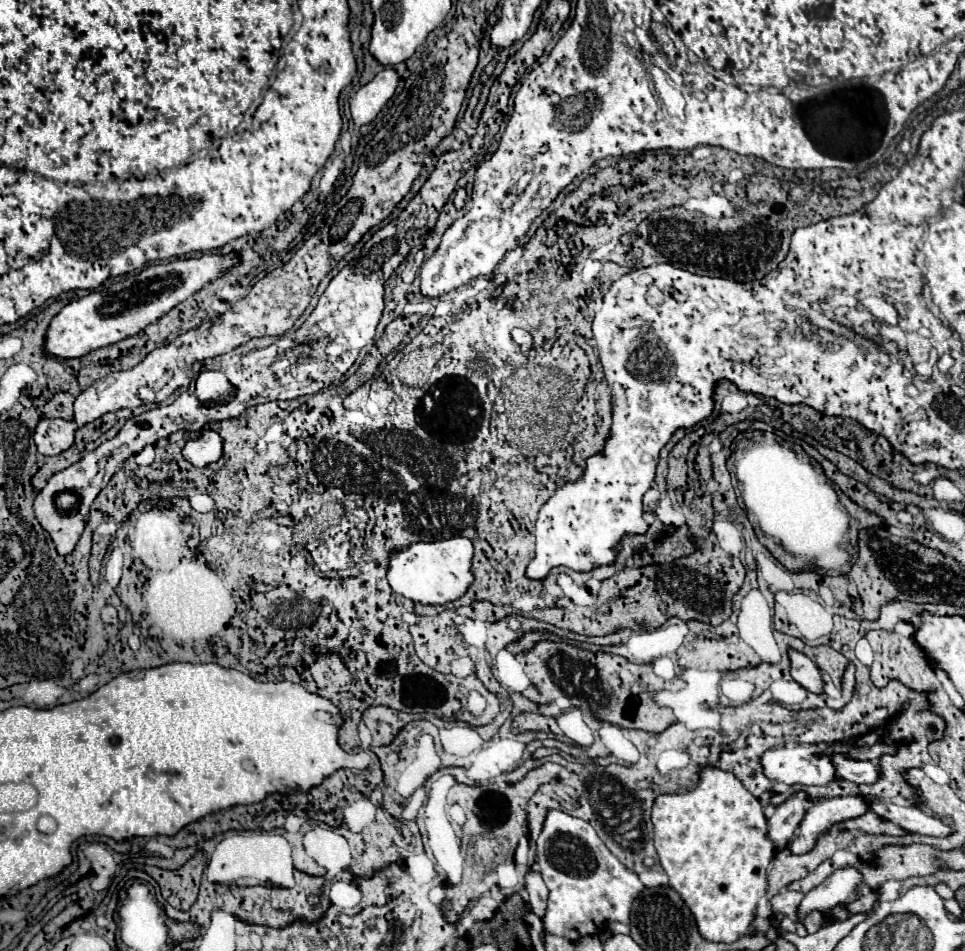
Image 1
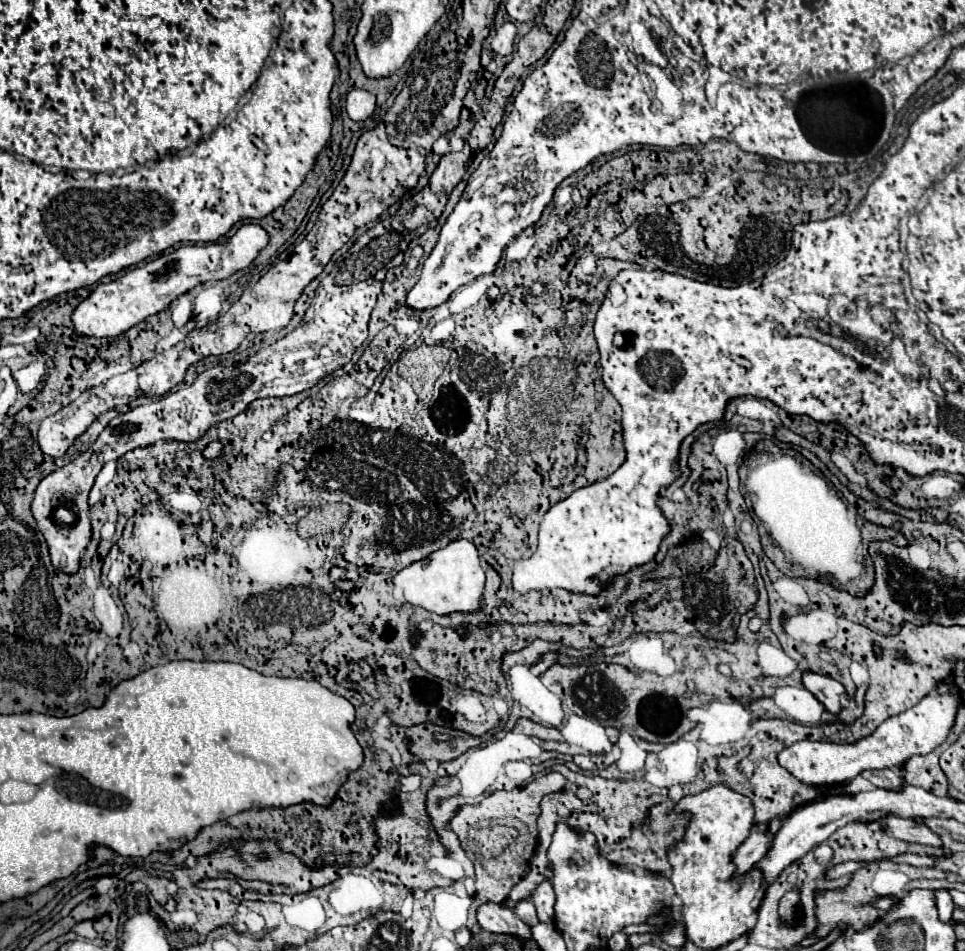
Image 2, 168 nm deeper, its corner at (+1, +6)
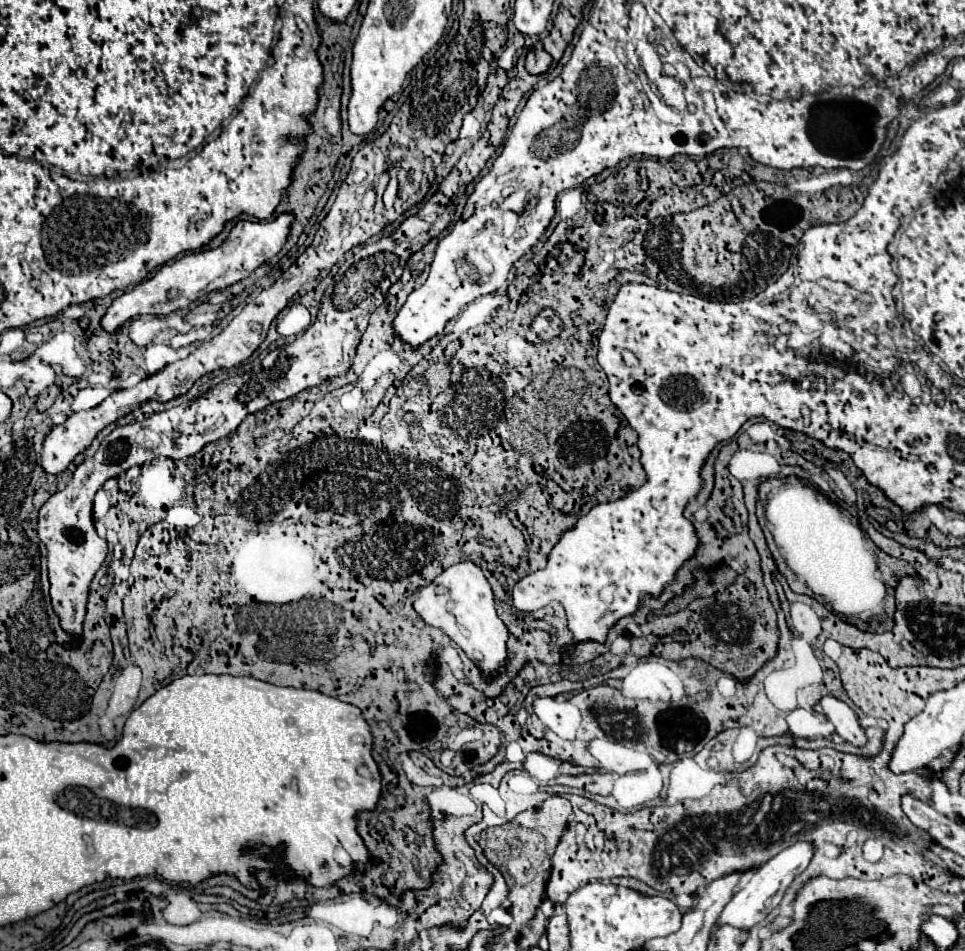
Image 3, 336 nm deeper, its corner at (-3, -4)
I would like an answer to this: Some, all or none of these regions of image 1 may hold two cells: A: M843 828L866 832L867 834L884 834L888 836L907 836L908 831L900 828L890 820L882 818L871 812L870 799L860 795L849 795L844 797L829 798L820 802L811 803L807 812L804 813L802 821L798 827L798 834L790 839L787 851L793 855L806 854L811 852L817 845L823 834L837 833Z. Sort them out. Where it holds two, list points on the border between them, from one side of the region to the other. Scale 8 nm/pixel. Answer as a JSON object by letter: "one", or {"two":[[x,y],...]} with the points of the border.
{"A":{"two":[[870,811],[842,821],[839,824],[834,824],[828,830],[829,832]]}}

